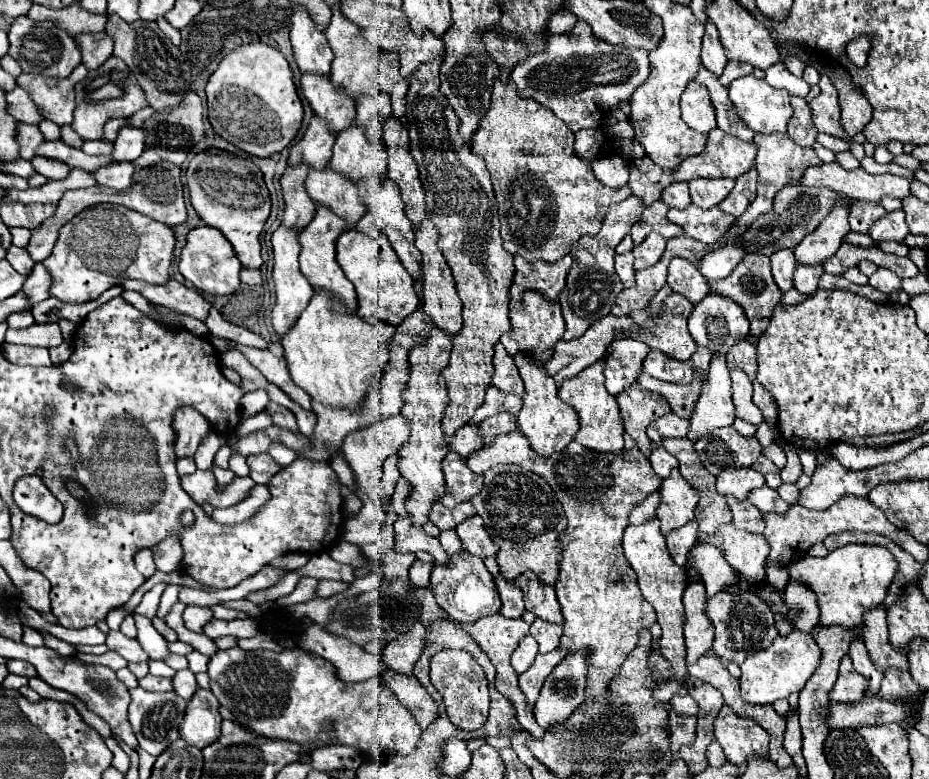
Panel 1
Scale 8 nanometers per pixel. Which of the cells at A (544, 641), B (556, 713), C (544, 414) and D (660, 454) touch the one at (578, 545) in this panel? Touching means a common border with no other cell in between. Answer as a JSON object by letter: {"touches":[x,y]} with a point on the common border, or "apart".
{"A":{"touches":[561,636]},"B":{"touches":[588,667]},"C":{"touches":[526,438]},"D":{"touches":[654,470]}}

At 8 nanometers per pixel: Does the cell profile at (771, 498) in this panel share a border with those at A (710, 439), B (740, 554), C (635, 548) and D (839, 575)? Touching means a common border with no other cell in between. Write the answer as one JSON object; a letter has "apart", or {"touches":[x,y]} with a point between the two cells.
{"A":"apart","B":"apart","C":"apart","D":"apart"}

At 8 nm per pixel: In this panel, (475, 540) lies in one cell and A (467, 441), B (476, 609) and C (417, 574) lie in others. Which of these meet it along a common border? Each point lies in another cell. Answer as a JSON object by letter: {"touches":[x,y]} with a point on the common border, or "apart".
{"A":"apart","B":{"touches":[473,554]},"C":"apart"}

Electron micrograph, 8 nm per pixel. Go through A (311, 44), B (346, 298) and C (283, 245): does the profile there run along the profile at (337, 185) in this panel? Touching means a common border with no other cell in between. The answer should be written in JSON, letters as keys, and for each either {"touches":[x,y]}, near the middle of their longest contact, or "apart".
{"A":"apart","B":{"touches":[334,214]},"C":"apart"}

